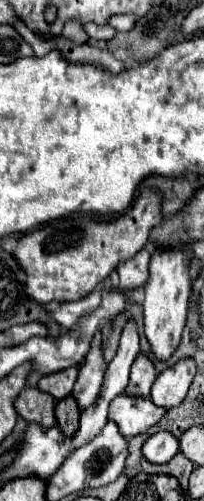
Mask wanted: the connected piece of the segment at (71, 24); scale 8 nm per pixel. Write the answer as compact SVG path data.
M67 21L62 36L71 39L73 43L83 43L83 41L87 41L87 35L85 35L83 25L81 25L79 21Z

